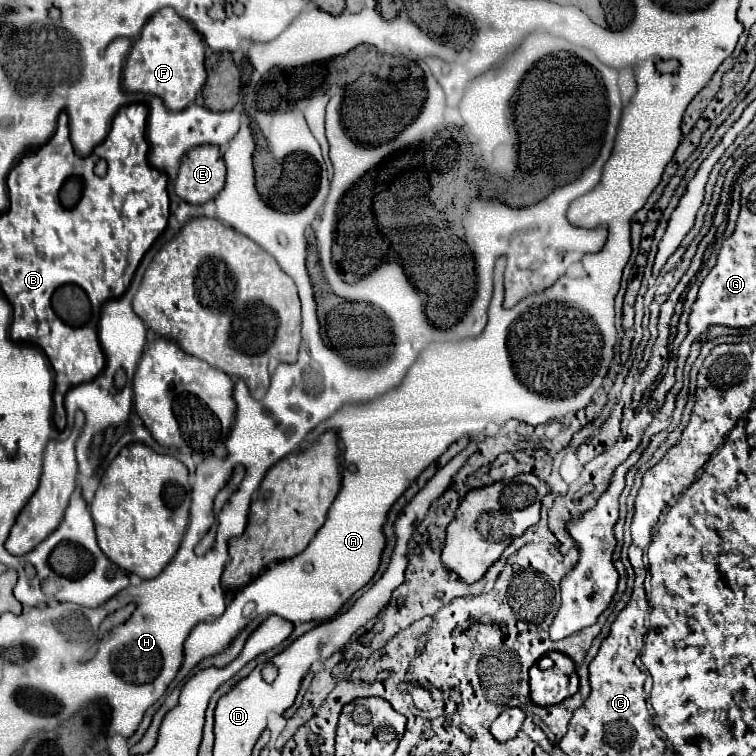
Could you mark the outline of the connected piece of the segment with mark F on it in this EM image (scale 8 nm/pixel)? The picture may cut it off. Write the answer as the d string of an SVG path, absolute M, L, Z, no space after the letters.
M161 8L143 26L141 36L135 40L127 56L123 66L123 90L159 96L169 110L179 112L195 102L197 92L205 84L207 72L203 62L205 46L197 30L173 8Z

